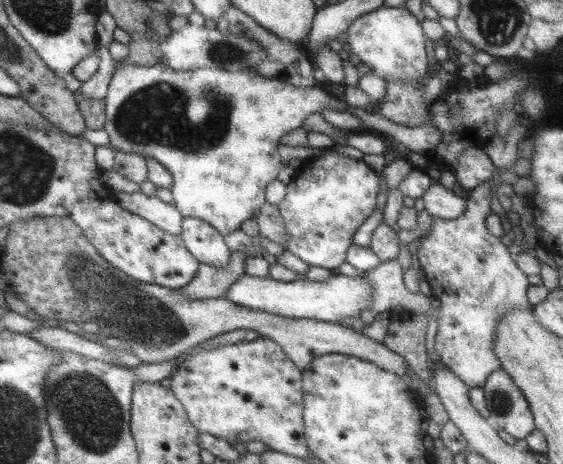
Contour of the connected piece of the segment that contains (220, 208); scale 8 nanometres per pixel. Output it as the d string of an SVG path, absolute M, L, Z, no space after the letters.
M166 62L150 65L117 64L104 97L104 127L114 151L140 155L158 161L172 179L172 206L182 217L196 217L222 235L232 232L258 212L265 203L265 188L285 165L277 153L280 138L300 128L308 115L322 108L346 110L362 116L360 108L346 105L312 86L300 88L278 78L260 76L254 70L232 73L225 69L196 68L184 71L166 66Z

